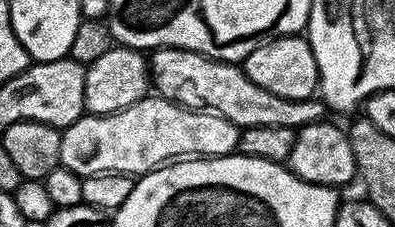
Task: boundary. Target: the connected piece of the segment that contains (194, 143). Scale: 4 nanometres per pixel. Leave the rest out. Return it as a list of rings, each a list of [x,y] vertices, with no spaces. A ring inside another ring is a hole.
[[[145,97],[134,105],[109,115],[81,115],[78,121],[63,128],[60,140],[60,166],[81,177],[99,175],[102,171],[123,171],[143,177],[165,161],[181,157],[215,157],[233,154],[240,146],[241,128],[226,117],[210,111],[181,107],[171,99]]]

